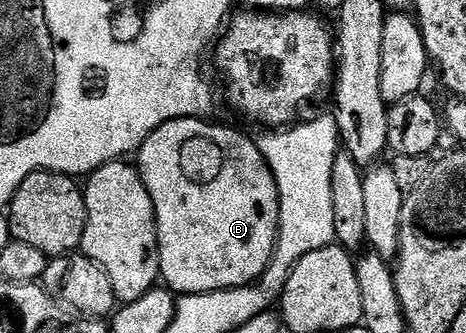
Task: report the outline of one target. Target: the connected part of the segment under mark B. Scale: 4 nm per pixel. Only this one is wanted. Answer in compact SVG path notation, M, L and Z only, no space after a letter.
M180 117L169 121L164 129L156 129L135 154L135 168L140 173L147 191L151 195L151 203L155 207L155 215L157 216L157 242L161 256L160 280L177 295L234 289L258 281L265 268L268 267L269 261L273 257L273 248L277 245L279 194L277 194L277 184L271 175L269 164L263 159L257 142L252 136L250 138L244 137L237 129L228 129L225 125L212 125L211 122L212 120L200 117Z

